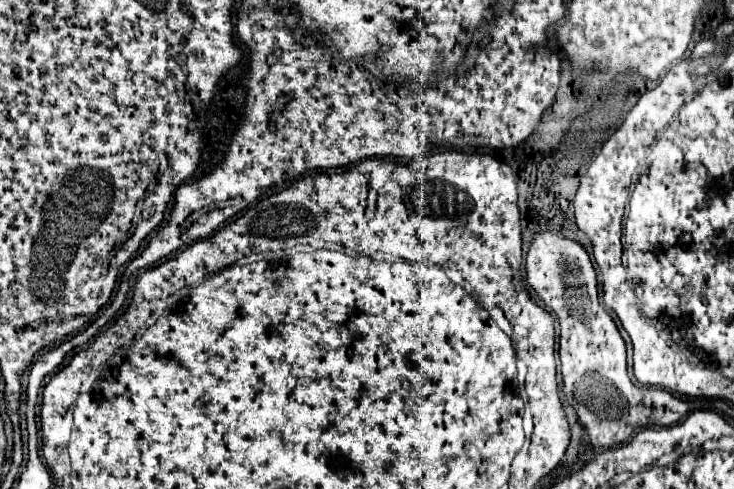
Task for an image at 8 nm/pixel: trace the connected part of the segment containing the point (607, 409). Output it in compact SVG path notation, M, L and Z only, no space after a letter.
M545 231L535 233L531 241L531 249L527 255L527 281L537 291L537 295L543 299L543 303L557 315L561 337L559 337L559 359L561 359L561 373L563 373L563 391L567 395L567 401L575 407L579 421L587 427L587 433L591 437L593 447L611 449L619 445L621 441L627 441L635 429L651 427L651 425L673 425L679 419L683 419L687 413L691 413L697 407L705 407L705 401L693 401L693 399L679 399L663 389L639 389L631 383L625 363L625 341L619 335L619 329L611 315L601 307L599 293L597 293L597 273L593 269L593 263L587 255L587 251L573 239L563 237L561 233Z

